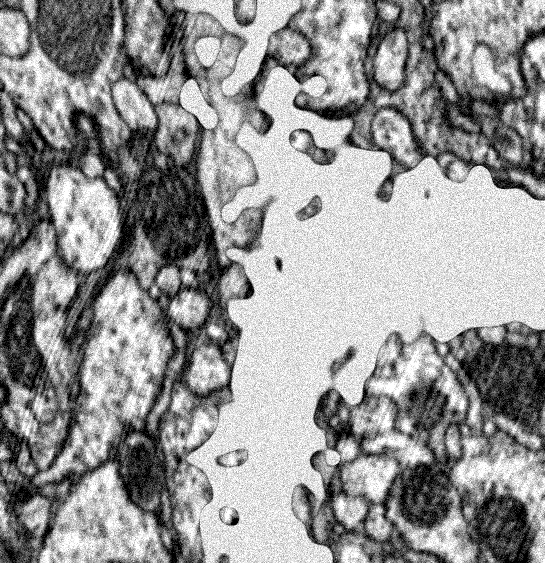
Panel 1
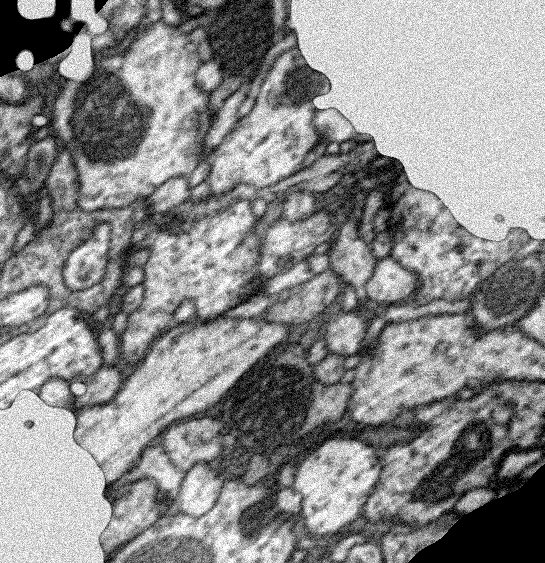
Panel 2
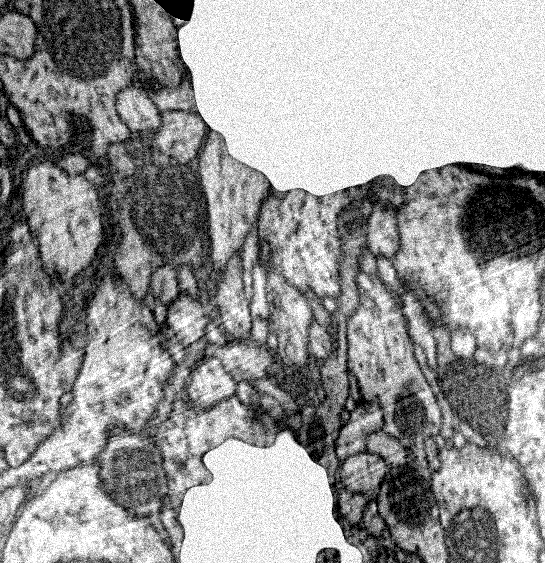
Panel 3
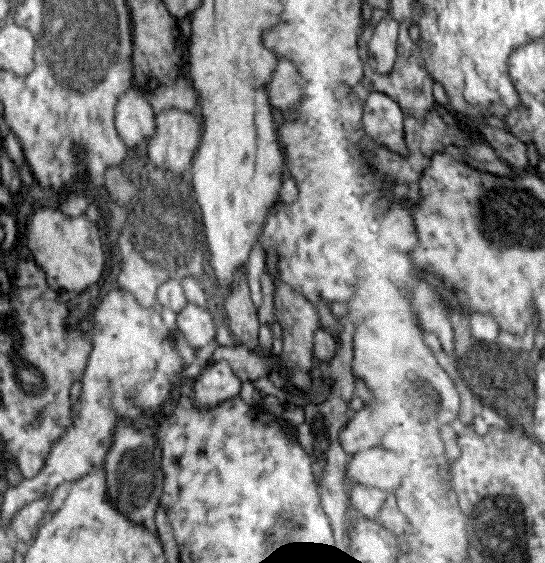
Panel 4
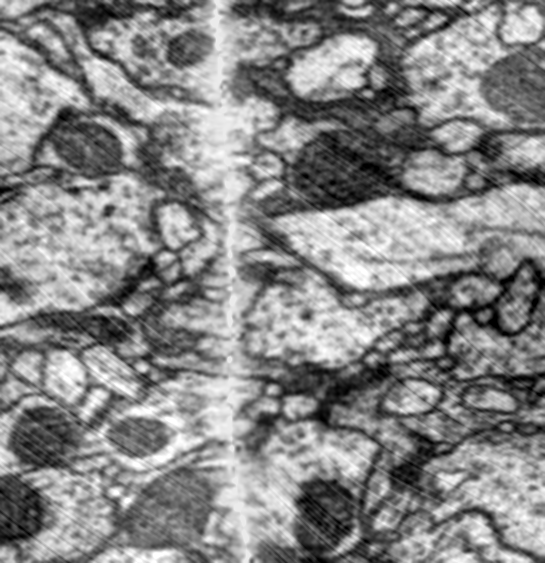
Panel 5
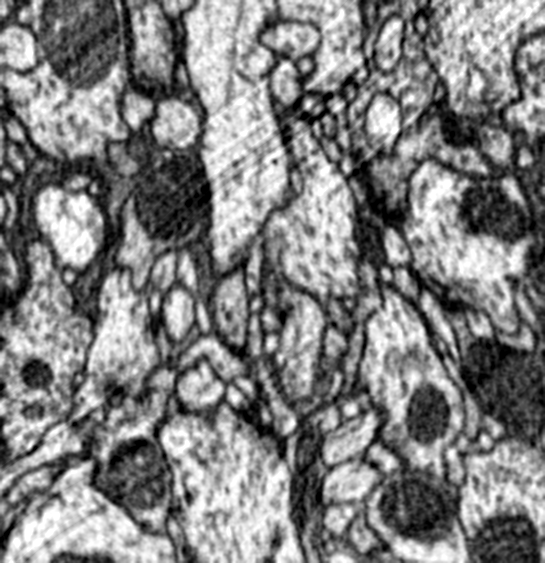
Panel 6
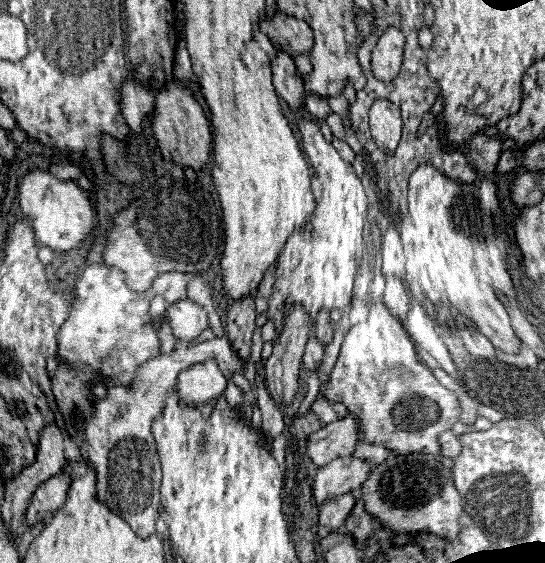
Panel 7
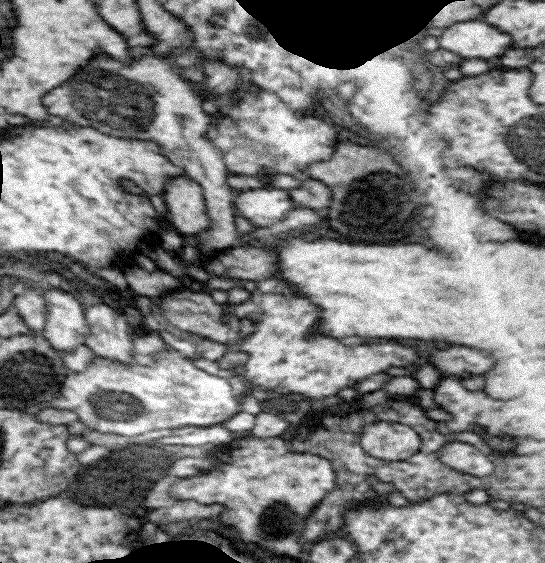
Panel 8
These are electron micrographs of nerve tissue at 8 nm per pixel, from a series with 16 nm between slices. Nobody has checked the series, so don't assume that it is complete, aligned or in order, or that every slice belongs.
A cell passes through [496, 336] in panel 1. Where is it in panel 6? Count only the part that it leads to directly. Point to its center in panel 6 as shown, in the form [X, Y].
[482, 328]

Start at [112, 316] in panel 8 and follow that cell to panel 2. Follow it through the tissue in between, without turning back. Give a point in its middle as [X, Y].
[334, 123]

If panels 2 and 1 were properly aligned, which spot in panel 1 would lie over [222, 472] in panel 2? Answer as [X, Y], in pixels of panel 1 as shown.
[138, 135]

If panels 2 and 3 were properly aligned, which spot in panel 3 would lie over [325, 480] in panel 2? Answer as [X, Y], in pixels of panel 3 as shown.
[70, 204]

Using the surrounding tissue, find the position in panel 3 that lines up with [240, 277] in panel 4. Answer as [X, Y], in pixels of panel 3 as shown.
[233, 268]

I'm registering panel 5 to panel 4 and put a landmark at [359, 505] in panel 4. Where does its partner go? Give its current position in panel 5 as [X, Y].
[24, 356]

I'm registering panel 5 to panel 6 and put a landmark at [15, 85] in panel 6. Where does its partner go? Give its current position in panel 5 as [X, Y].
[483, 22]

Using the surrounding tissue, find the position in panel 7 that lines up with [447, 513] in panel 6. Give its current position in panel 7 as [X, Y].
[441, 478]

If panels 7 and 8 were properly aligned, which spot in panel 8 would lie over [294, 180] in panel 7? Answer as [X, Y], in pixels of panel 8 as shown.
[370, 319]

